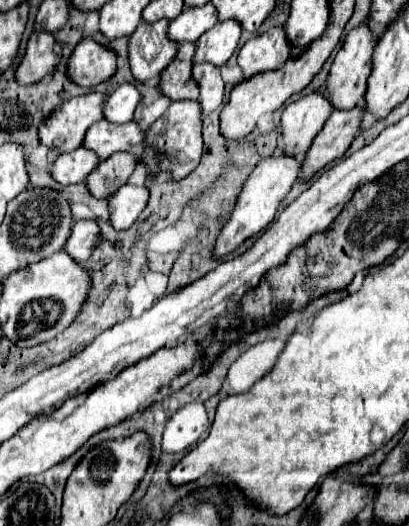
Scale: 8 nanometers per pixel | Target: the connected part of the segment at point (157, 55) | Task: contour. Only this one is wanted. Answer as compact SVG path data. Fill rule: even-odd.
M168 19L154 25L140 25L128 41L128 63L136 81L158 77L160 71L174 59L178 45L166 37Z

